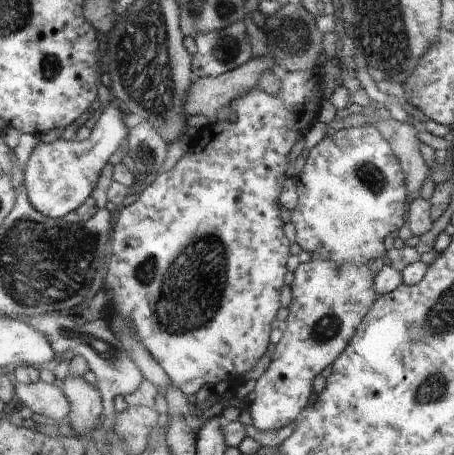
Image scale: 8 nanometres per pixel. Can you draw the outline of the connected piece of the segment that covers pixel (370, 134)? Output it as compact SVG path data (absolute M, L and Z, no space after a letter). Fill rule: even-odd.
M362 125L338 130L305 151L304 168L296 178L300 189L298 204L287 215L296 229L295 241L312 260L366 264L385 257L384 238L404 224L408 192L406 172L388 143L380 129Z

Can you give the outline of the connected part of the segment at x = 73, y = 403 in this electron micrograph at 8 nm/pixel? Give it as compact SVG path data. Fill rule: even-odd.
M72 372L63 380L62 392L70 404L69 418L78 434L88 434L98 426L102 416L102 396L96 386L87 382L83 376Z

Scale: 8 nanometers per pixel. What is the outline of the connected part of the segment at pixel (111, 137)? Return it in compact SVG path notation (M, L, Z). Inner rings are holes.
M111 102L98 118L86 140L63 137L50 143L36 144L23 171L23 184L30 204L39 213L52 219L63 218L82 206L96 190L96 182L110 157L129 138L129 130L127 114L119 104Z

